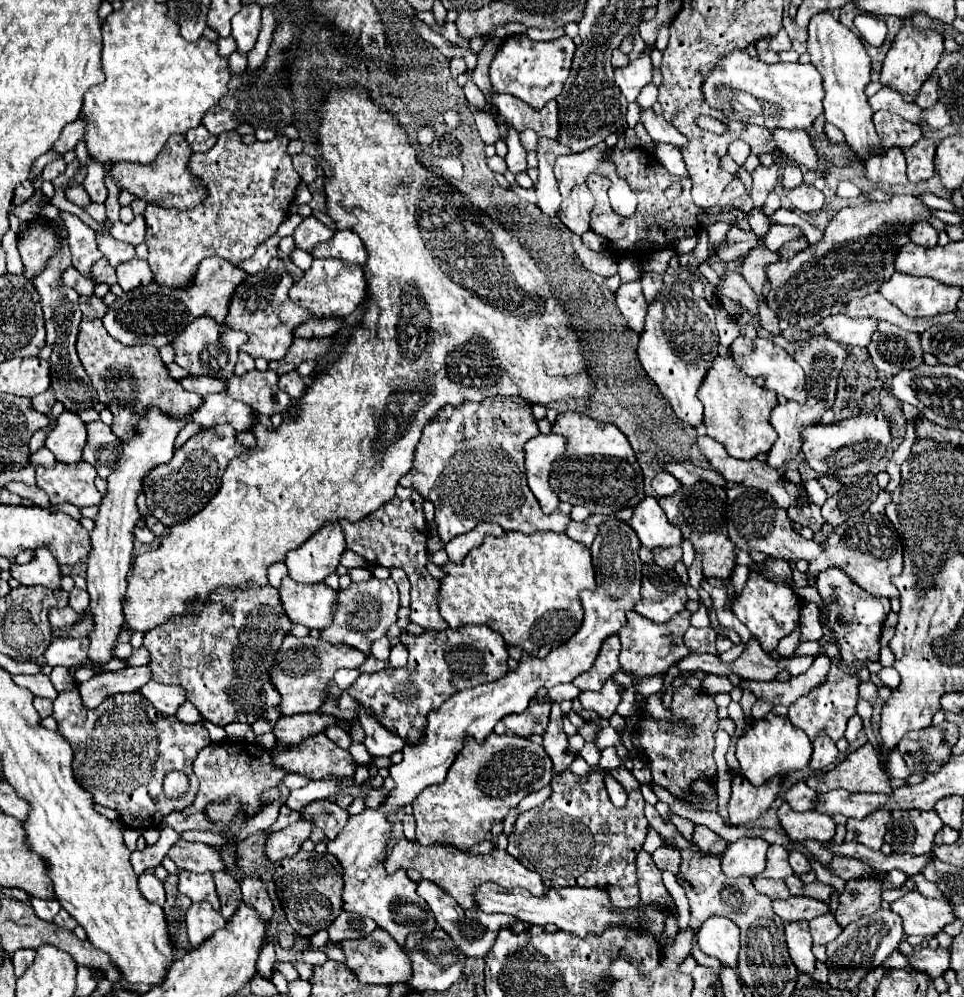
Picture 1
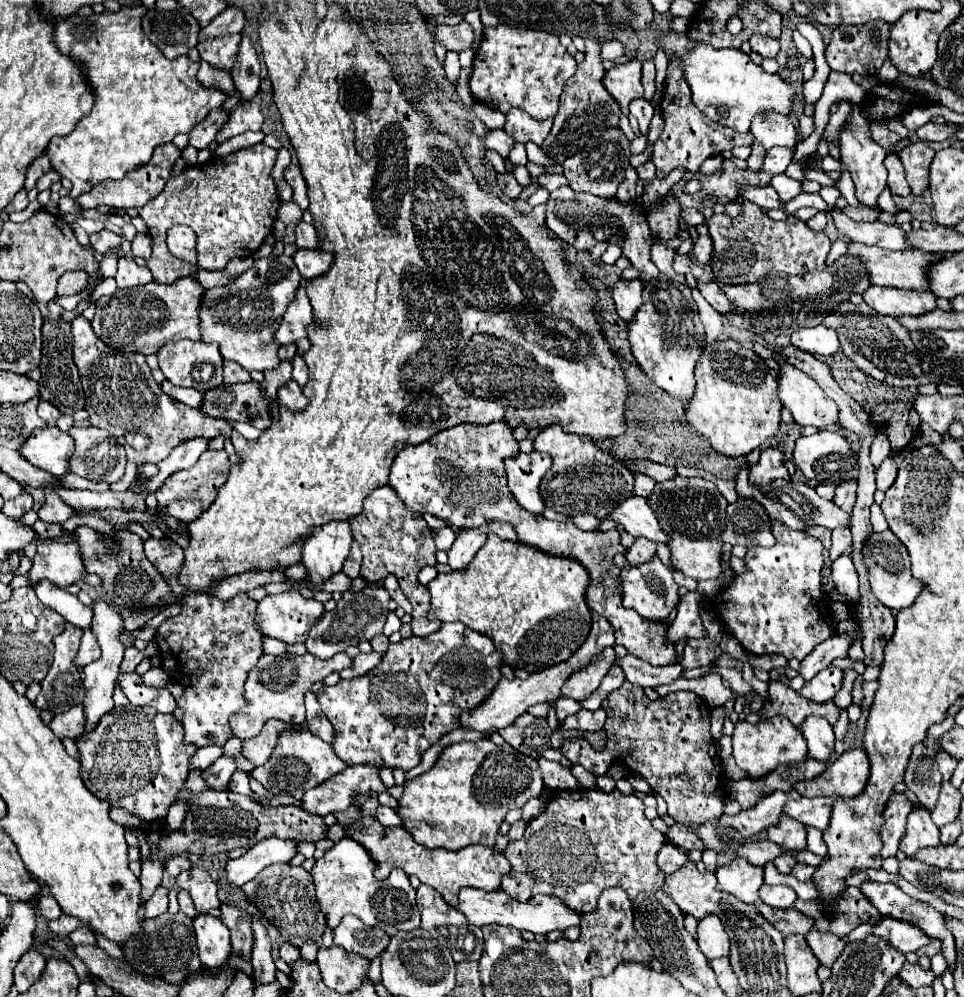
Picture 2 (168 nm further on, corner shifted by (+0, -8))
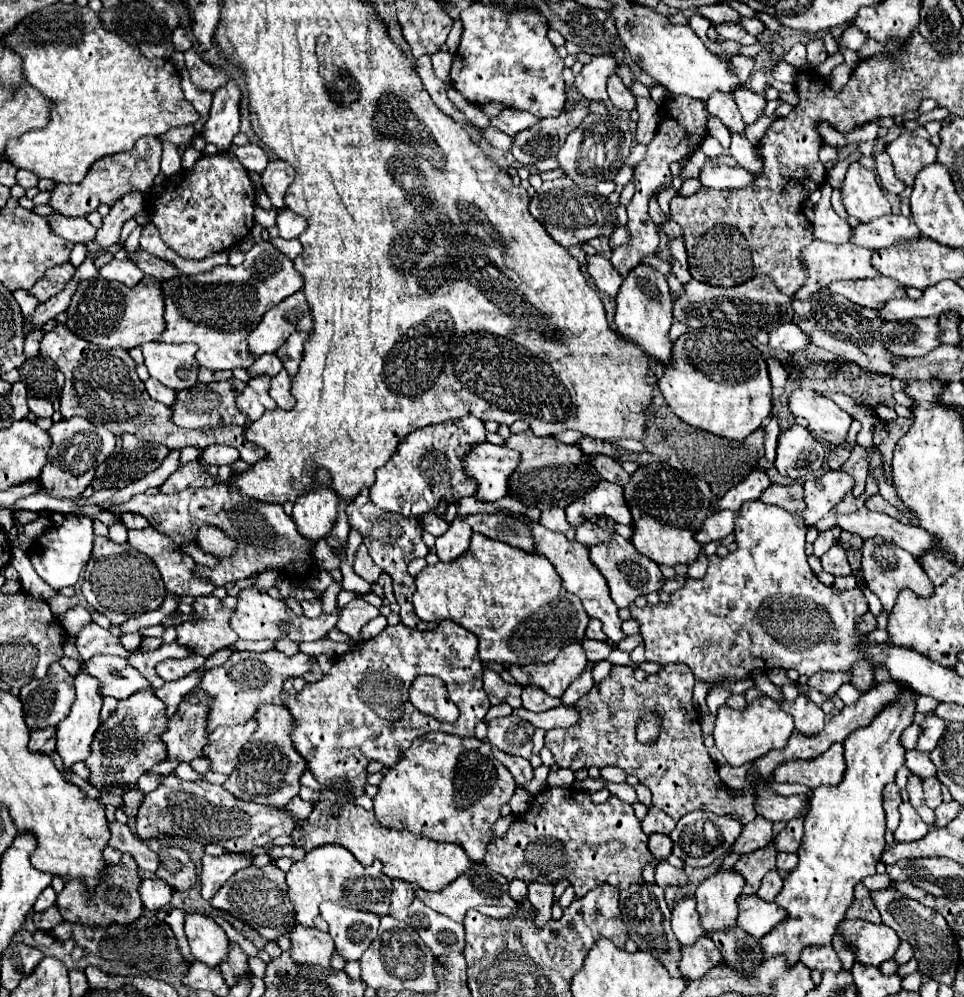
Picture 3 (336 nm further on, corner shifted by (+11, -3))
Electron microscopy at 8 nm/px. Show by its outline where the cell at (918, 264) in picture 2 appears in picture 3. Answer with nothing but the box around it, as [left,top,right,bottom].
[794,240,880,300]

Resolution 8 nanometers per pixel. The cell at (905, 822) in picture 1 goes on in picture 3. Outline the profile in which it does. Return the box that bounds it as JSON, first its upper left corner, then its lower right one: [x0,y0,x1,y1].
[894,802,928,842]

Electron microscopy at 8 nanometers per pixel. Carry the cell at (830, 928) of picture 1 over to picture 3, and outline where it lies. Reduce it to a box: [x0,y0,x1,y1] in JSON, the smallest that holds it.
[800,944,842,972]

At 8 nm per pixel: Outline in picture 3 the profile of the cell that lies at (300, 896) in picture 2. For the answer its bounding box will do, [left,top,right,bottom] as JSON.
[210,864,296,940]

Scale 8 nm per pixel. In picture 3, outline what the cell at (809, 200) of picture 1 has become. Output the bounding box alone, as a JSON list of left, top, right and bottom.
[700,156,754,190]

